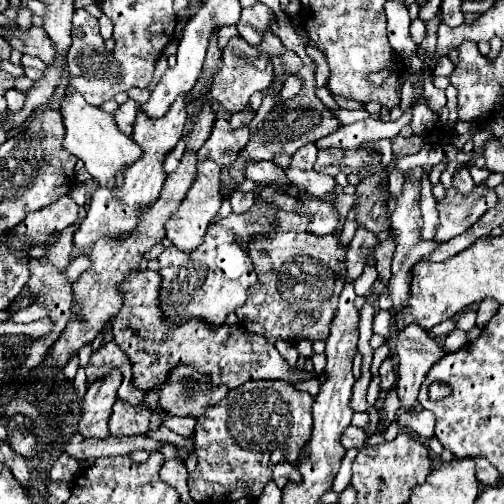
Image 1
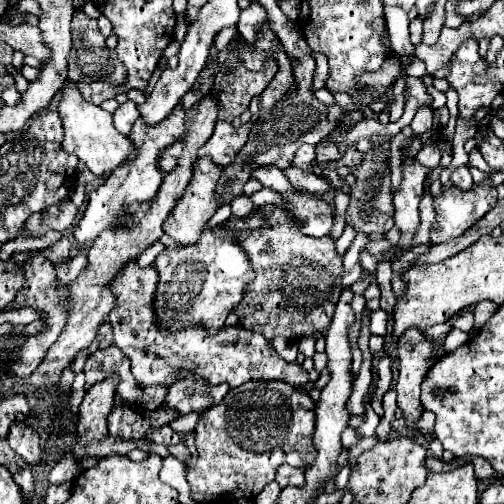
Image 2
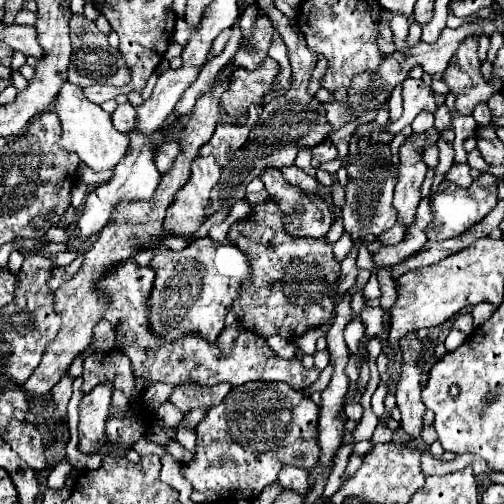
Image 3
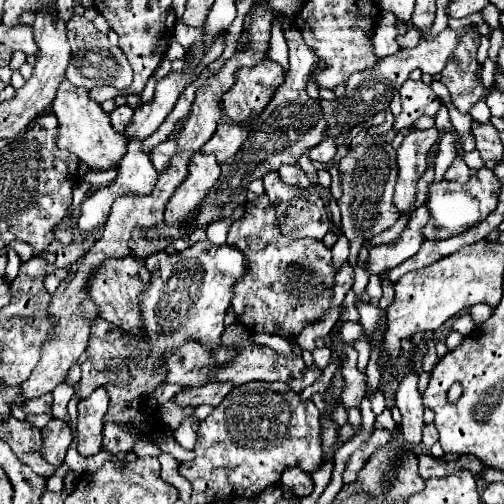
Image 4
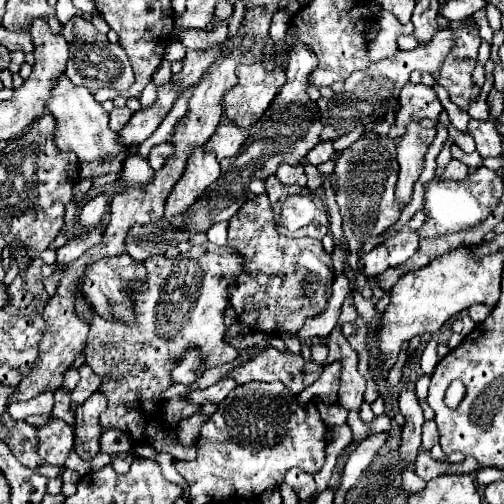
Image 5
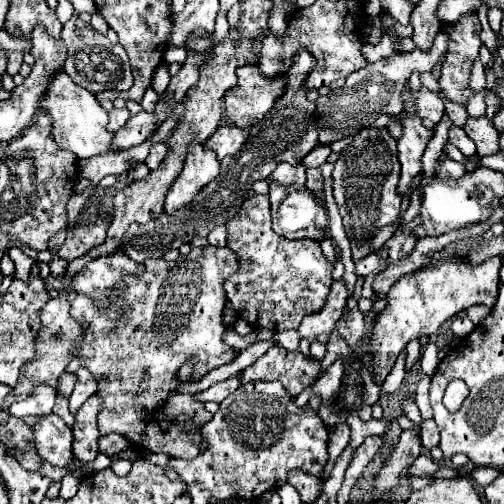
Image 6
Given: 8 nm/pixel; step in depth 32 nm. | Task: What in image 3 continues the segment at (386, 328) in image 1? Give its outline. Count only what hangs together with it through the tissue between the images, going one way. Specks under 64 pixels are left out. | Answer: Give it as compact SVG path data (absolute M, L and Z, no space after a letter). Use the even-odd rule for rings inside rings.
M364 306L360 316L362 316L362 324L366 326L366 334L370 338L384 332L384 310L380 306L376 306L376 308Z

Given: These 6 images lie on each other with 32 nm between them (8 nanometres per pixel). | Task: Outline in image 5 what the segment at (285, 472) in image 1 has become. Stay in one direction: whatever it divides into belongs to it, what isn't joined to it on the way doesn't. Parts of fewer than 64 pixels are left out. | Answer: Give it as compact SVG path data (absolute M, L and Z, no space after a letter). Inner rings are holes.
M290 468L290 470L286 472L286 476L284 476L284 482L290 484L290 486L296 490L296 494L298 494L300 500L310 498L310 496L314 494L314 490L316 490L314 478L312 478L310 474L302 472L300 468Z

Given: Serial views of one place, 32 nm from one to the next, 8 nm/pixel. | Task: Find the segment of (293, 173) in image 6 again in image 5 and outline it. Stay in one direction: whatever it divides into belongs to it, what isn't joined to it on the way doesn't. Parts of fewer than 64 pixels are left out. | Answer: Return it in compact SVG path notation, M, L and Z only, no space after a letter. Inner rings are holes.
M280 164L280 168L276 170L276 176L280 178L282 184L298 184L302 188L306 188L306 174L302 170L302 166L290 166L290 164Z

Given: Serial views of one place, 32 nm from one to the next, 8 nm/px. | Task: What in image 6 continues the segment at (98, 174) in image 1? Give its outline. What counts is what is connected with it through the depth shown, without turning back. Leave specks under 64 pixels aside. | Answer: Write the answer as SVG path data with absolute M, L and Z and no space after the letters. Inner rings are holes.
M60 70L56 76L52 76L52 86L48 86L48 96L44 98L44 108L54 118L52 134L58 148L74 152L80 160L88 160L104 152L114 152L114 134L106 128L108 112L96 102L94 94L90 94L86 88L76 86L66 72Z

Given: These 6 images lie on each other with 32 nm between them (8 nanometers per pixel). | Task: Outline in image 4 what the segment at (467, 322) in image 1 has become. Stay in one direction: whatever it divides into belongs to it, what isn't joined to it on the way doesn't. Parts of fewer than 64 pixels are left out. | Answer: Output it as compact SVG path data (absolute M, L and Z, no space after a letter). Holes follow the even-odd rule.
M462 314L462 316L458 316L458 318L454 320L452 328L454 328L456 332L460 332L460 334L468 336L468 334L472 332L472 328L474 328L474 322L472 322L472 316L470 316L470 314Z

